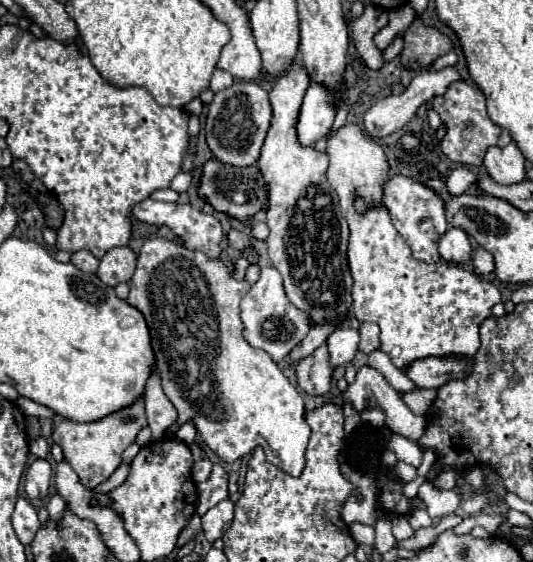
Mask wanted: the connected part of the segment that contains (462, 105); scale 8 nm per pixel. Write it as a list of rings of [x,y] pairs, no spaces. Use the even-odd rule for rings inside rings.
[[[454,82],[454,90],[448,90],[442,98],[434,100],[432,108],[446,126],[446,136],[440,142],[440,148],[452,162],[482,166],[484,154],[490,146],[506,146],[512,142],[512,136],[506,130],[490,122],[486,114],[486,96],[476,84]]]

